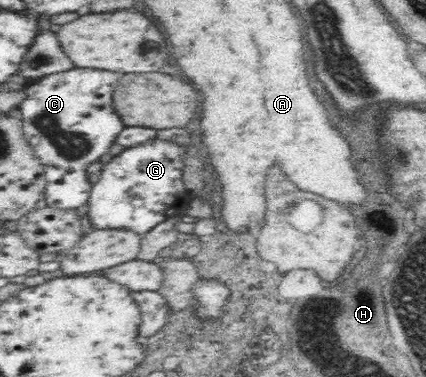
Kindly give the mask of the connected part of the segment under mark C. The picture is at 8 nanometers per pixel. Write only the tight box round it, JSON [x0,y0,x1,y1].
[20,69,124,209]

